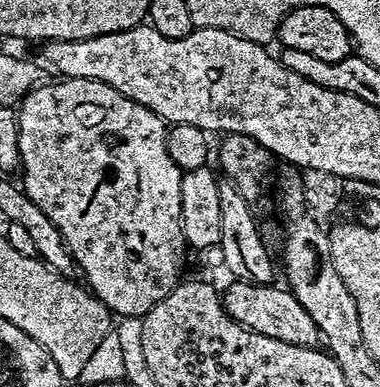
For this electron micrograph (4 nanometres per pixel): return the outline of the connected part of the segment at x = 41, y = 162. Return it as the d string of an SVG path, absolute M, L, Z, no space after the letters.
M83 77L54 79L51 85L39 83L22 98L17 106L18 115L18 160L20 162L20 184L25 189L28 199L56 223L68 251L72 255L75 266L86 276L85 284L99 301L105 303L111 314L123 317L145 317L149 309L160 299L164 299L173 291L183 276L182 264L186 261L188 246L184 239L182 220L180 219L180 183L183 172L172 163L172 155L168 155L166 142L167 122L156 115L148 107L120 95L108 83L100 83Z

